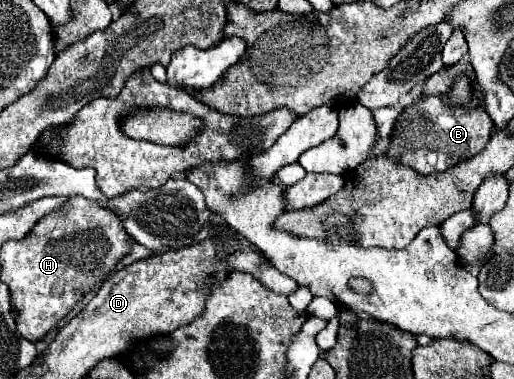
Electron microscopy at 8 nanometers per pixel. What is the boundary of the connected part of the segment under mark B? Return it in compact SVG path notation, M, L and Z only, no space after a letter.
M458 75L458 83L454 83L454 91L450 91L450 99L422 95L396 119L386 157L396 157L400 165L410 167L420 175L432 175L480 153L494 133L494 121L484 107L462 111L458 103L466 103L466 99L470 99L470 79L466 79L466 75Z

